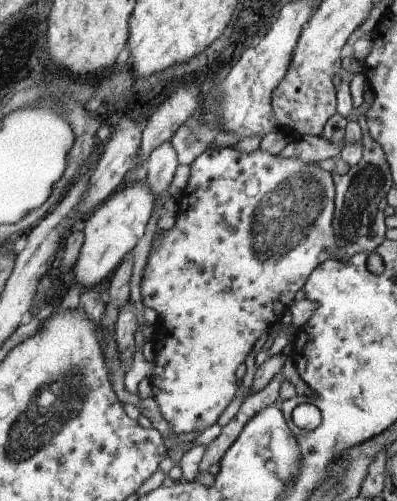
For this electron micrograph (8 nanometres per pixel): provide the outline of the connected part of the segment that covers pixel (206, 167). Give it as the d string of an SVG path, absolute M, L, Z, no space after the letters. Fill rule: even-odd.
M209 147L190 166L191 173L188 187L180 197L180 207L177 212L175 224L167 230L158 230L153 236L153 243L144 267L142 282L140 284L142 302L153 308L162 319L160 322L165 330L165 336L157 336L151 340L155 347L156 357L153 362L157 365L151 375L154 384L154 398L158 403L161 416L171 426L174 434L186 432L205 432L213 424L219 422L223 412L229 408L229 404L239 394L237 387L237 370L253 350L255 342L263 336L263 332L269 333L274 324L279 324L279 319L289 306L293 306L295 294L303 290L313 271L326 260L337 259L341 262L349 262L349 258L340 258L338 251L340 244L334 229L336 213L336 184L335 171L327 168L327 164L306 163L298 158L282 158L257 149L246 154L238 152L233 147Z

